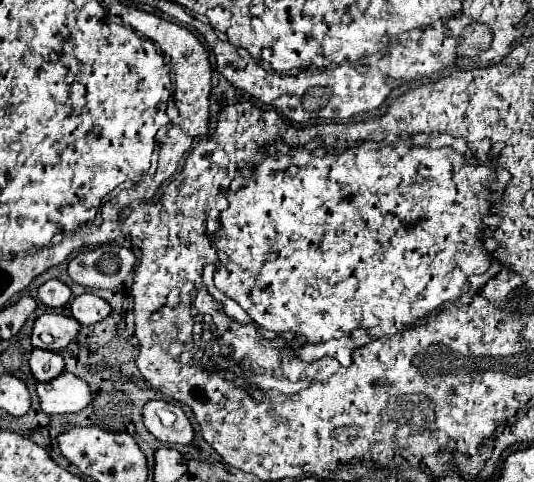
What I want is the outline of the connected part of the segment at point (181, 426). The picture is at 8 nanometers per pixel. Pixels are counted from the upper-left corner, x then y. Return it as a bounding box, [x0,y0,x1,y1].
[143,401,195,445]

